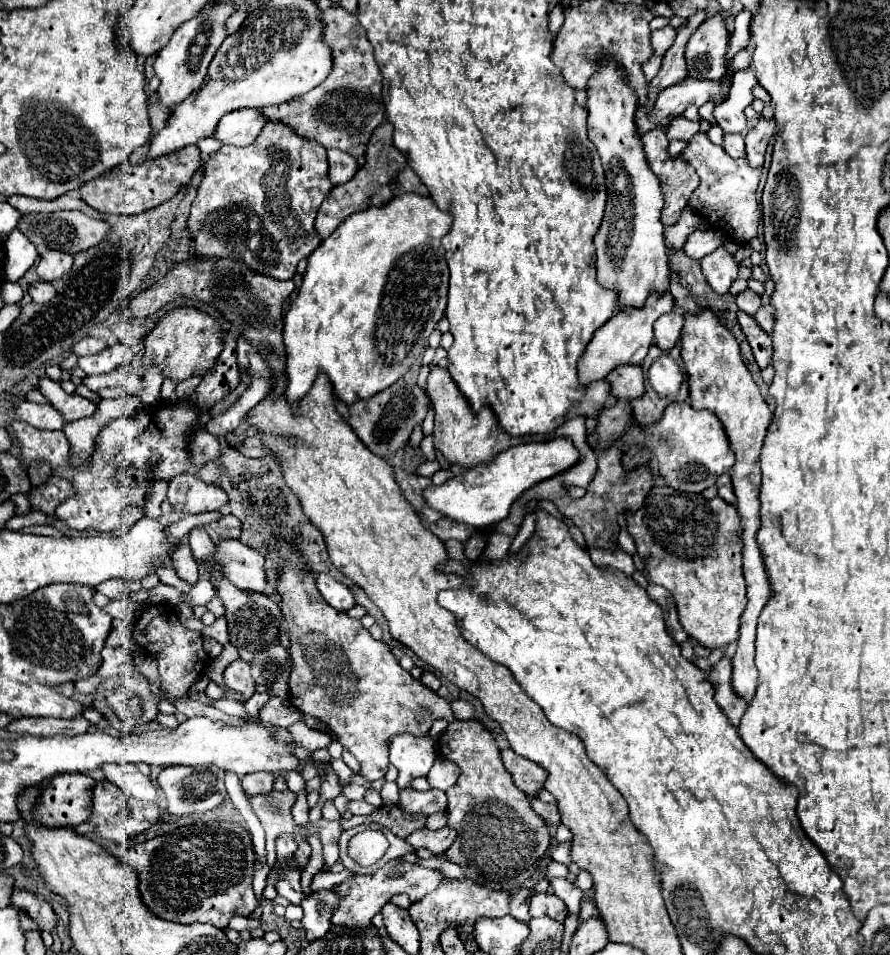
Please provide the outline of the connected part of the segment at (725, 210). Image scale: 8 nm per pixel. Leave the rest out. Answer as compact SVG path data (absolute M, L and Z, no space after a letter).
M690 139L690 145L682 155L700 175L700 185L690 197L690 207L698 211L698 215L702 215L710 229L726 233L740 245L752 241L758 235L760 225L760 205L756 199L756 189L762 169L750 167L746 157L732 159L720 145L714 145L710 139Z

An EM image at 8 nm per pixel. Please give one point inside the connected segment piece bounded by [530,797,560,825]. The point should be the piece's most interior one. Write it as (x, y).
(549, 813)

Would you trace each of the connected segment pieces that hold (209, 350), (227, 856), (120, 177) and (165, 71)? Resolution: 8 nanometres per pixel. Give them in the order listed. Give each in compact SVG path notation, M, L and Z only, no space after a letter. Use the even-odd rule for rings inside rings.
M178 307L164 315L158 325L148 333L144 339L144 365L156 365L162 371L164 379L184 381L192 375L204 377L218 361L218 353L222 351L222 333L216 319L210 315L192 309L192 307Z
M208 823L208 825L190 825L178 827L172 833L164 833L150 841L138 843L126 851L124 861L136 869L140 877L140 893L146 907L166 919L176 923L212 923L216 927L228 927L228 921L234 915L248 917L256 907L258 899L252 889L254 873L254 851L252 839L244 827L238 823Z
M188 145L186 149L182 149L182 153L172 153L170 157L158 157L158 161L146 161L146 159L142 163L124 161L122 165L110 169L110 173L102 173L102 177L96 177L94 181L82 185L78 193L86 205L90 205L100 213L136 215L174 197L178 189L192 179L200 163L202 159L198 147Z
M210 5L206 7L202 13L198 13L194 19L186 21L184 25L180 25L172 39L168 41L168 45L158 53L156 61L154 61L154 73L158 75L160 79L160 87L158 87L158 103L164 105L168 111L172 111L174 105L182 103L192 91L196 91L204 77L206 77L206 69L216 53L216 49L222 45L222 41L226 39L226 29L224 29L224 21L234 13L234 7L232 5ZM204 27L210 27L210 31L204 31ZM198 33L204 33L206 35L206 45L202 47L202 51L194 53L194 45L196 45L196 35Z

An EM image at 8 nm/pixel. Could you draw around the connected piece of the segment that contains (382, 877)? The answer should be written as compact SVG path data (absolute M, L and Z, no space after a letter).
M394 859L388 861L384 867L380 867L376 873L372 875L354 875L352 879L340 883L334 887L334 891L338 893L340 901L330 917L332 925L348 925L348 927L368 927L370 919L380 913L380 909L398 893L406 893L410 897L410 901L420 901L426 893L432 893L440 881L442 881L442 873L436 869L426 869L414 863L408 863L404 859Z

